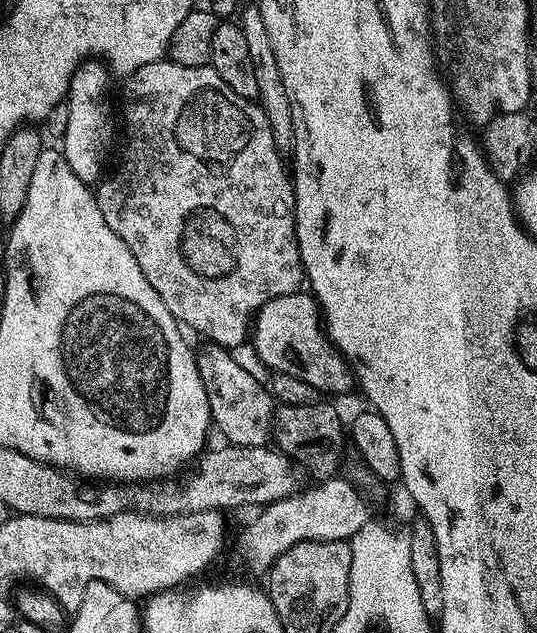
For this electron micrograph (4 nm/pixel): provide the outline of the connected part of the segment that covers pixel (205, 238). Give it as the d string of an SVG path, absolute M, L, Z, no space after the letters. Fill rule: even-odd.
M161 59L154 63L146 63L146 67L138 67L133 73L127 74L124 85L124 125L122 121L122 129L128 132L128 158L120 165L120 170L111 177L105 176L99 182L98 188L95 190L96 202L102 211L102 215L106 219L106 223L110 227L110 231L114 231L114 235L118 235L118 239L122 239L126 243L126 247L130 247L130 255L134 255L134 259L138 259L138 267L142 267L142 275L146 275L146 279L150 279L150 287L154 287L154 291L158 291L158 295L162 299L162 303L166 303L166 307L176 316L181 326L193 329L196 333L201 333L213 345L219 345L222 349L231 351L236 345L247 342L250 337L250 330L253 320L258 310L265 305L270 299L281 297L287 293L295 293L301 288L302 282L305 280L304 267L300 264L300 245L296 241L296 214L294 206L296 204L296 191L294 182L290 176L289 170L286 168L286 161L282 158L282 150L274 143L274 135L270 131L270 123L266 119L263 109L255 100L249 99L245 94L234 91L226 84L222 75L218 75L218 71L212 69L211 64L199 65L198 67L182 67L178 63L174 63L171 59Z

